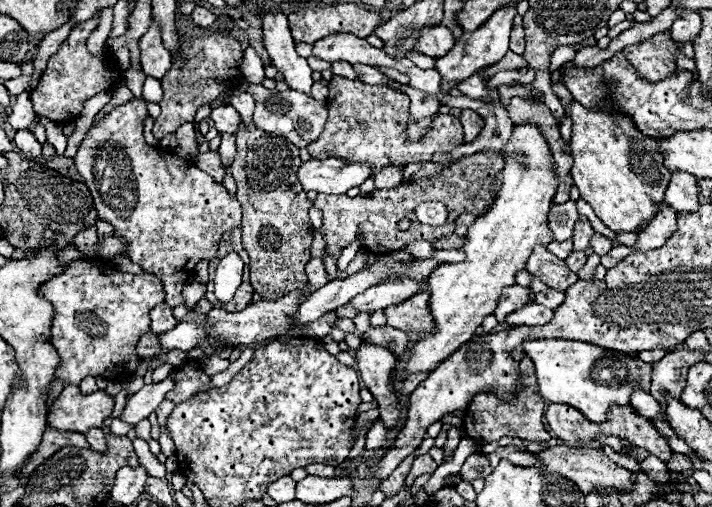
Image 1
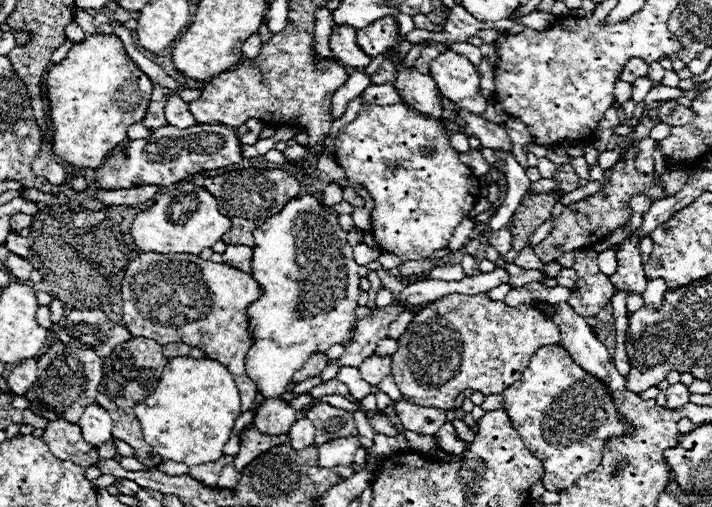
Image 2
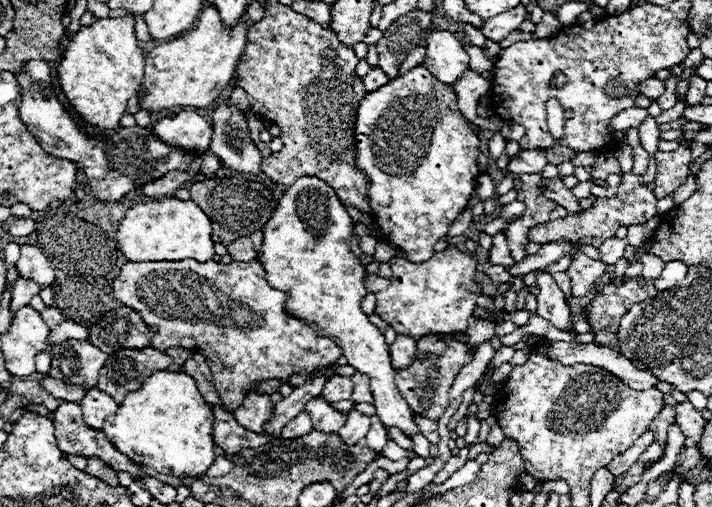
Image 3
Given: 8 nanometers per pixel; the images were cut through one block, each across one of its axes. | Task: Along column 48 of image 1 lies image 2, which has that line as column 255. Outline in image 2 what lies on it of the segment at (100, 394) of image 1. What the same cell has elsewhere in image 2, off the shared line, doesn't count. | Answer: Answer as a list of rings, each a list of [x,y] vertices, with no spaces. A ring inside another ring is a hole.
[[[266,398],[254,410],[254,426],[262,434],[288,434],[294,420],[298,420],[298,412],[280,398]]]

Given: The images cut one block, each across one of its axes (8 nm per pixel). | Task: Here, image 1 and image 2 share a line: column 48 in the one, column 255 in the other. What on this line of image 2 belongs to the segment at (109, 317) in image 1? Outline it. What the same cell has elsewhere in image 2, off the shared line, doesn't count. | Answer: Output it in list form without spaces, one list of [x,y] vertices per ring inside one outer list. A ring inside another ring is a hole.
[[[140,252],[128,266],[122,280],[122,316],[126,328],[130,328],[132,336],[150,338],[158,344],[170,344],[174,340],[188,344],[192,348],[200,348],[206,358],[218,360],[232,372],[236,386],[240,390],[240,412],[252,410],[254,402],[254,382],[246,374],[246,354],[252,346],[252,336],[248,330],[248,306],[262,296],[260,284],[238,268],[228,264],[202,260],[190,254],[156,254],[156,252]]]

